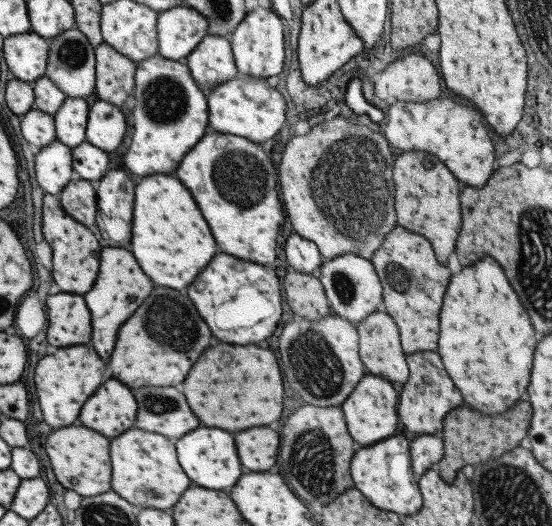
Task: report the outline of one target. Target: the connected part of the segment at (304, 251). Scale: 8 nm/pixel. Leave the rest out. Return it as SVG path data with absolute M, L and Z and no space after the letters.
M296 232L288 235L283 247L288 269L307 274L316 273L322 257L315 243L302 238Z

